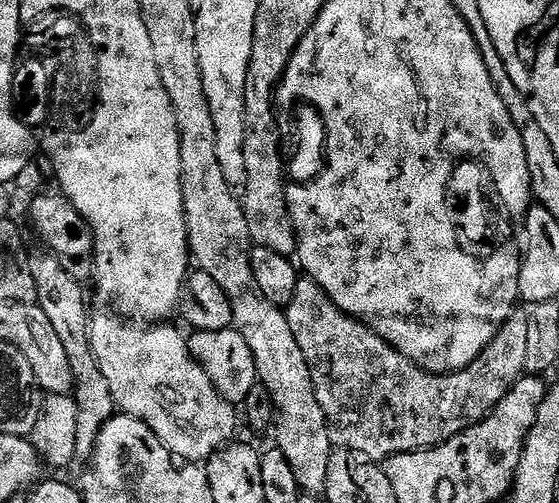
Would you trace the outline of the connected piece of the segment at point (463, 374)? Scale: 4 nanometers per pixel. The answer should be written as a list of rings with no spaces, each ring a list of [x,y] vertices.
[[[308,278],[298,279],[295,298],[291,298],[284,313],[289,320],[291,334],[295,334],[295,342],[299,342],[299,350],[303,350],[303,358],[311,370],[315,398],[319,398],[319,406],[323,406],[325,421],[330,429],[337,431],[338,428],[345,432],[344,447],[365,458],[388,458],[399,452],[421,450],[450,440],[455,434],[477,423],[482,416],[489,415],[494,406],[509,393],[511,386],[515,386],[515,382],[526,375],[528,318],[521,310],[514,311],[507,318],[499,334],[495,334],[495,338],[481,351],[479,358],[471,362],[471,366],[460,372],[444,374],[424,372],[418,368],[363,322],[339,310],[339,306],[327,298],[325,291]]]

